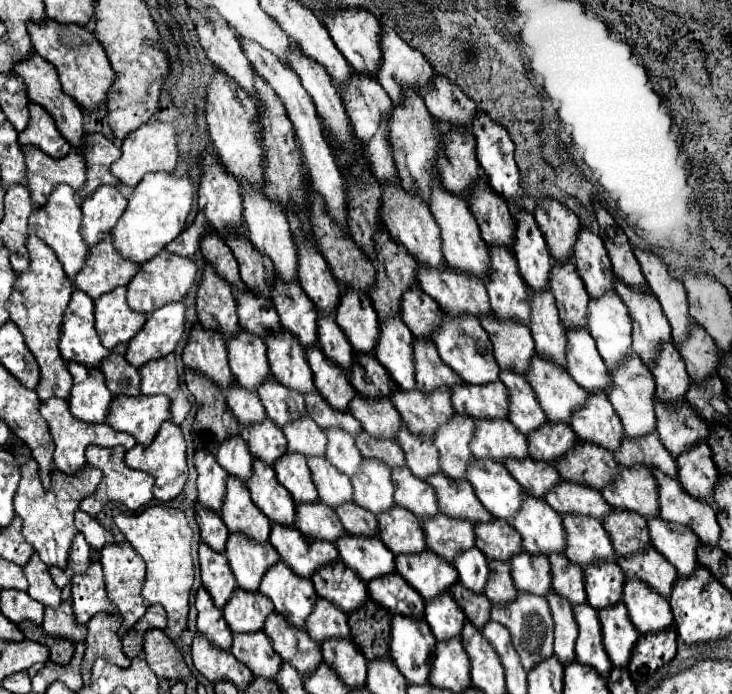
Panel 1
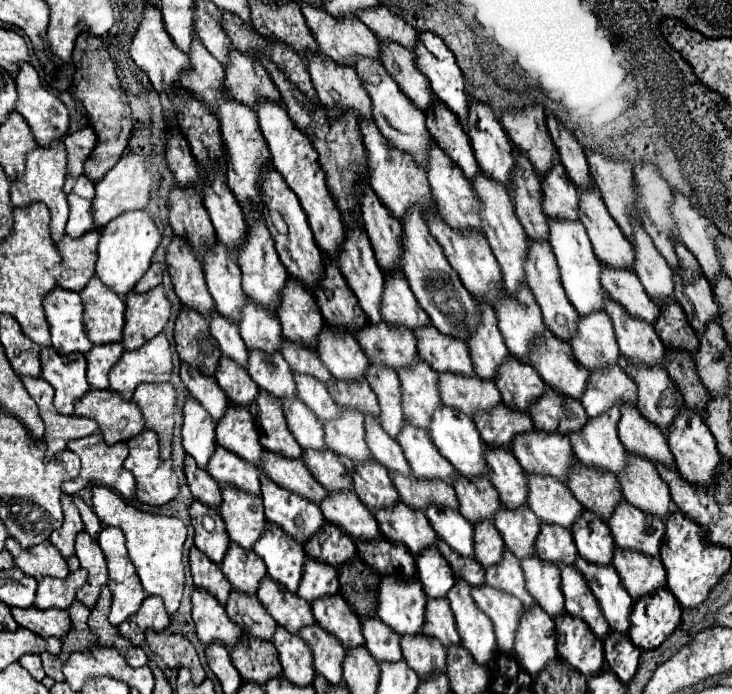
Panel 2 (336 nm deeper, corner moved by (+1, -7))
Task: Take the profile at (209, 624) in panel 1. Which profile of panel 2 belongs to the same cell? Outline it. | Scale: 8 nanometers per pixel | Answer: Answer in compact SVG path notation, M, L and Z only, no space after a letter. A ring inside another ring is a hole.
M196 546L190 548L190 570L192 570L194 584L198 588L206 588L210 594L214 594L220 600L220 604L226 604L226 598L228 598L232 586L224 578L220 566L216 562L208 560L208 556L204 552L200 552Z

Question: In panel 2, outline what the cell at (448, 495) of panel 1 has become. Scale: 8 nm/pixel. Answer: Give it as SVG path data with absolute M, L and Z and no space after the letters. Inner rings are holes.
M404 422L404 428L400 430L398 436L398 444L402 446L406 460L412 468L412 474L416 478L428 478L428 480L440 478L452 484L456 470L452 468L452 464L448 464L448 460L444 460L444 456L440 456L440 452L436 452L436 446L432 444L428 430Z

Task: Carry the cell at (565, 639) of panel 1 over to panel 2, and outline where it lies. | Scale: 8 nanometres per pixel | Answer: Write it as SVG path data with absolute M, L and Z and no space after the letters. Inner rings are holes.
M536 554L526 556L520 560L526 584L530 584L530 594L534 600L554 618L558 614L564 614L564 596L560 590L560 570L556 564L548 564L540 560Z

